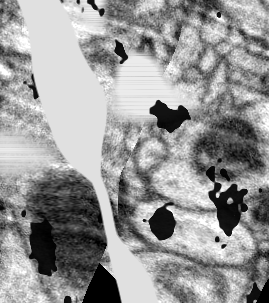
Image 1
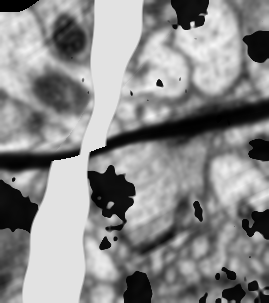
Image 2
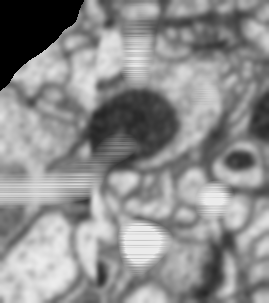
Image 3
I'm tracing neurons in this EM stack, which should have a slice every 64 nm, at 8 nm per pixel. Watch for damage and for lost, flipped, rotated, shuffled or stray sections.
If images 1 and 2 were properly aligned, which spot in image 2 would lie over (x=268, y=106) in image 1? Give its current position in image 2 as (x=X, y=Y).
(x=4, y=87)

